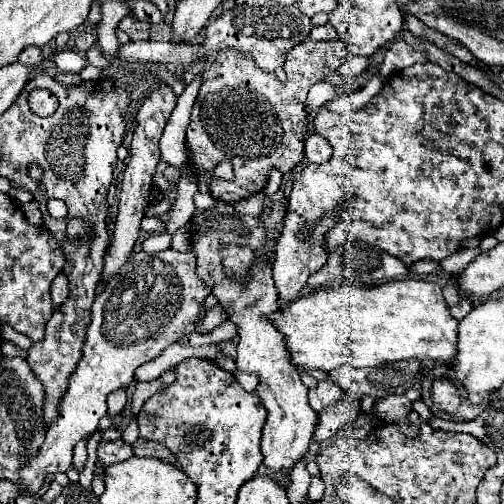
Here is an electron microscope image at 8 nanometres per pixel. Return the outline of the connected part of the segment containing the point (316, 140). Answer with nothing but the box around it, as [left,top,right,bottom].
[305,134,333,164]

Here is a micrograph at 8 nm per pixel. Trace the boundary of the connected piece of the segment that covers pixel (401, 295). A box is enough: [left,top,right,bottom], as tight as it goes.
[269,280,457,372]

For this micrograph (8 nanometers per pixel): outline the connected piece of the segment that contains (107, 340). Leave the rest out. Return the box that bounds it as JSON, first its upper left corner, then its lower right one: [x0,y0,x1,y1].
[21,248,213,492]

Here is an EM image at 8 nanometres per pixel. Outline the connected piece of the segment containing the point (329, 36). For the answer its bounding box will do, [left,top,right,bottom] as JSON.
[309,24,337,40]

